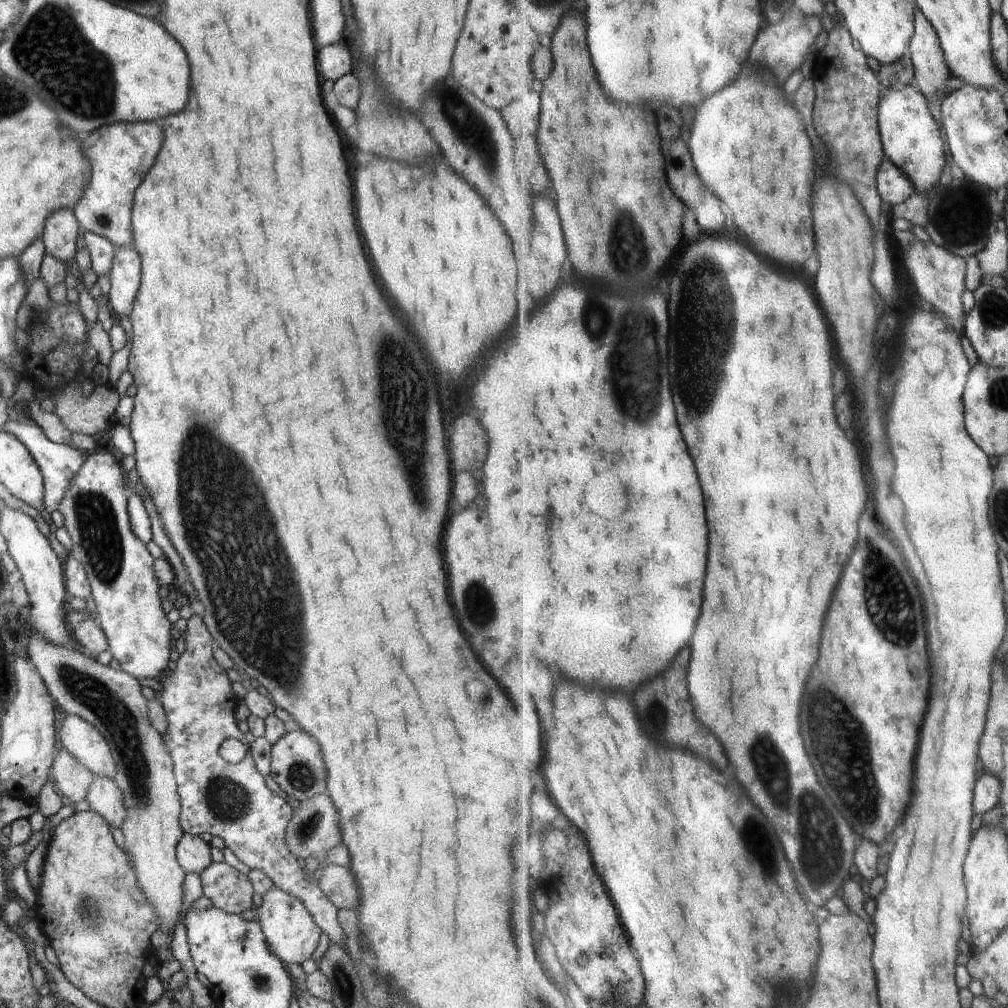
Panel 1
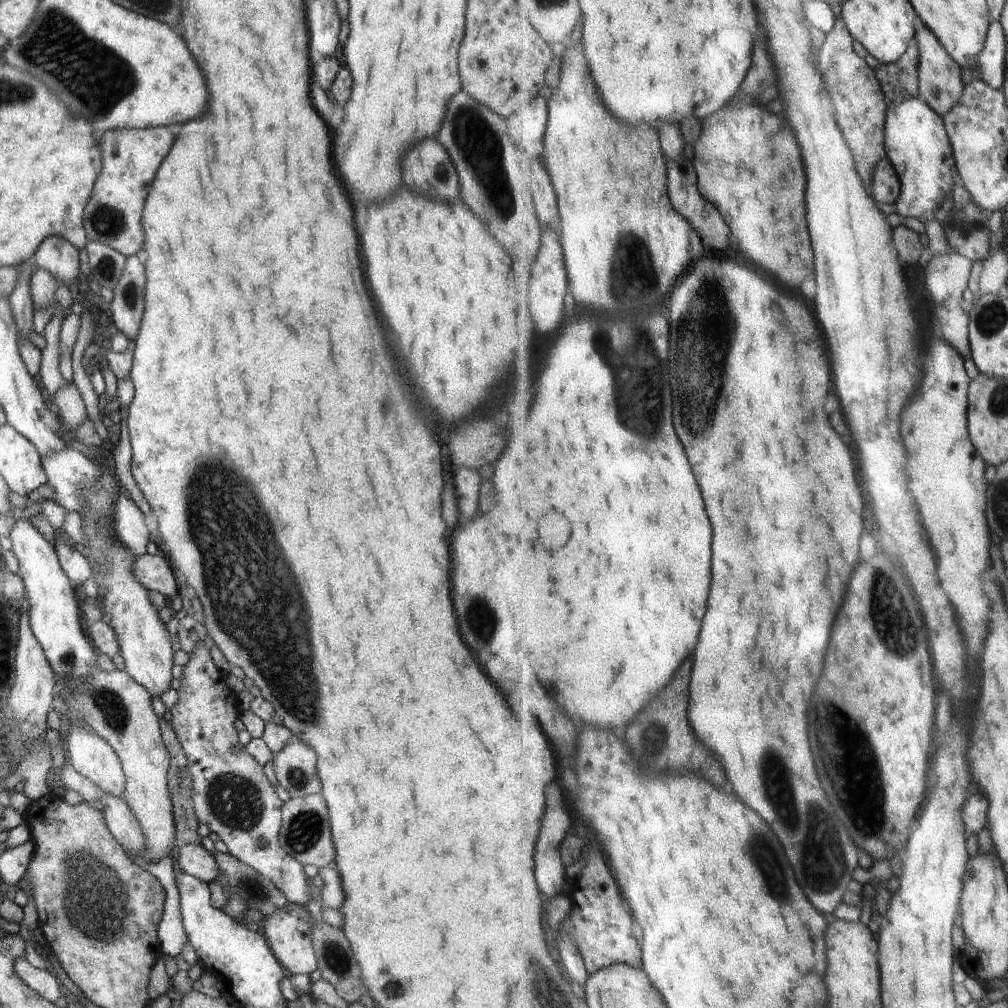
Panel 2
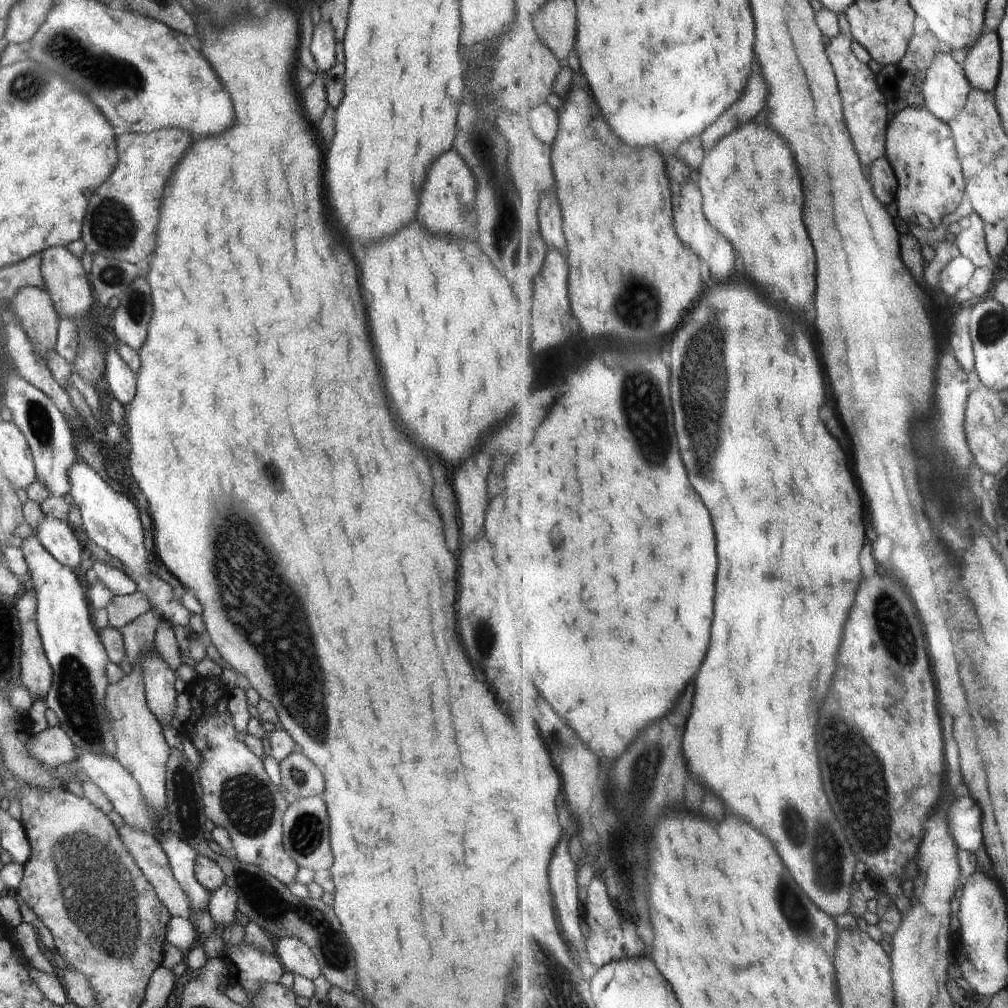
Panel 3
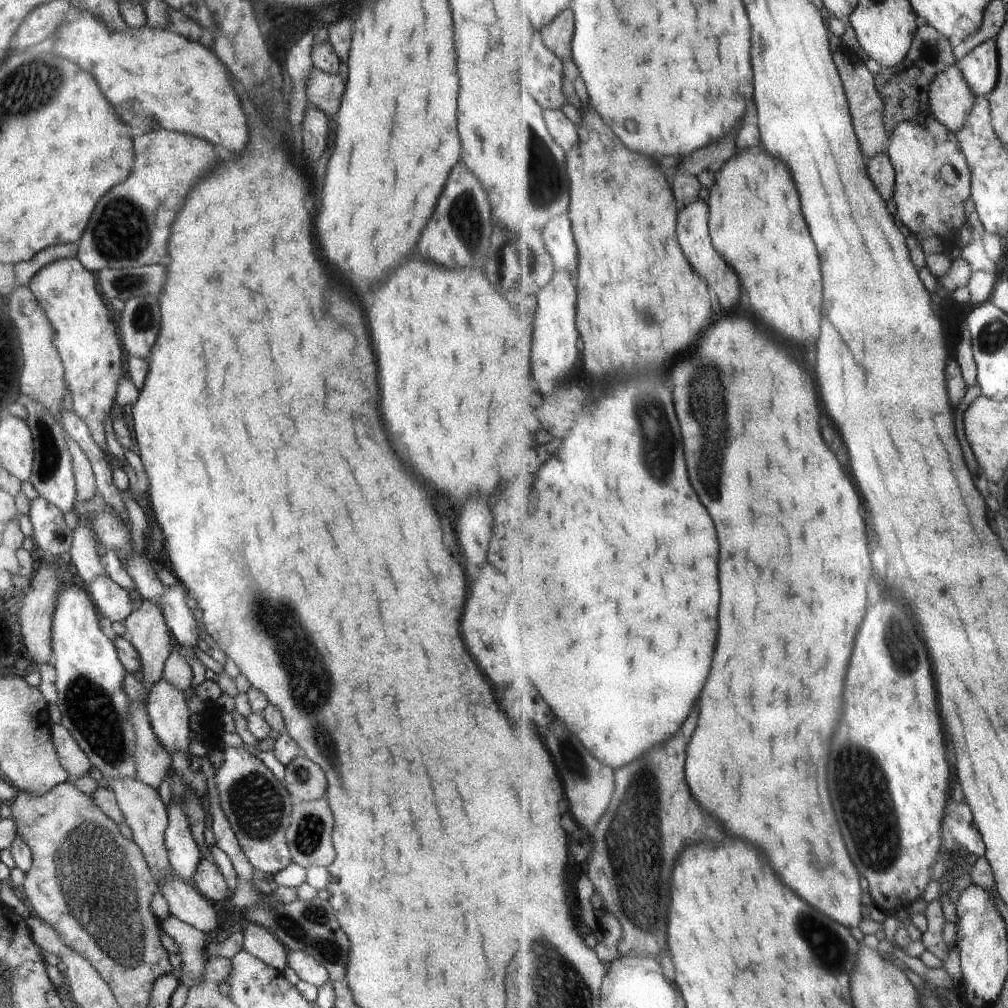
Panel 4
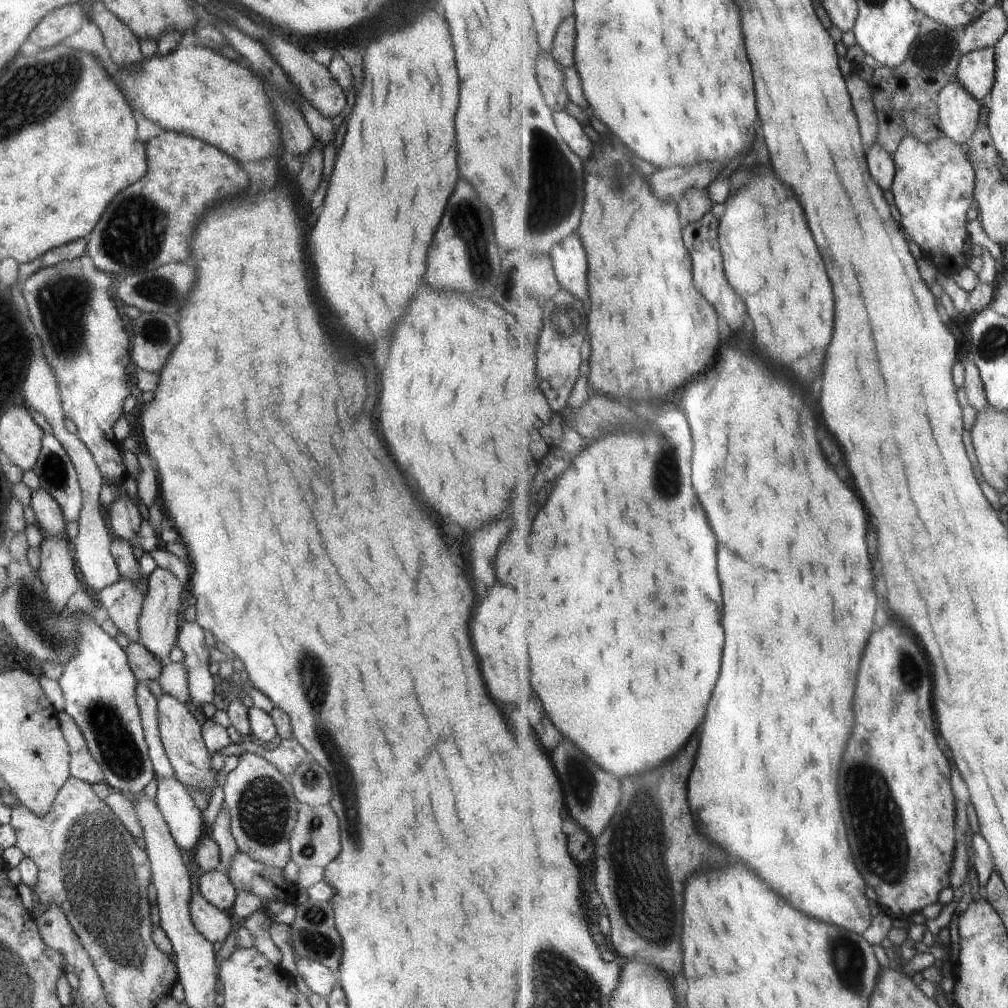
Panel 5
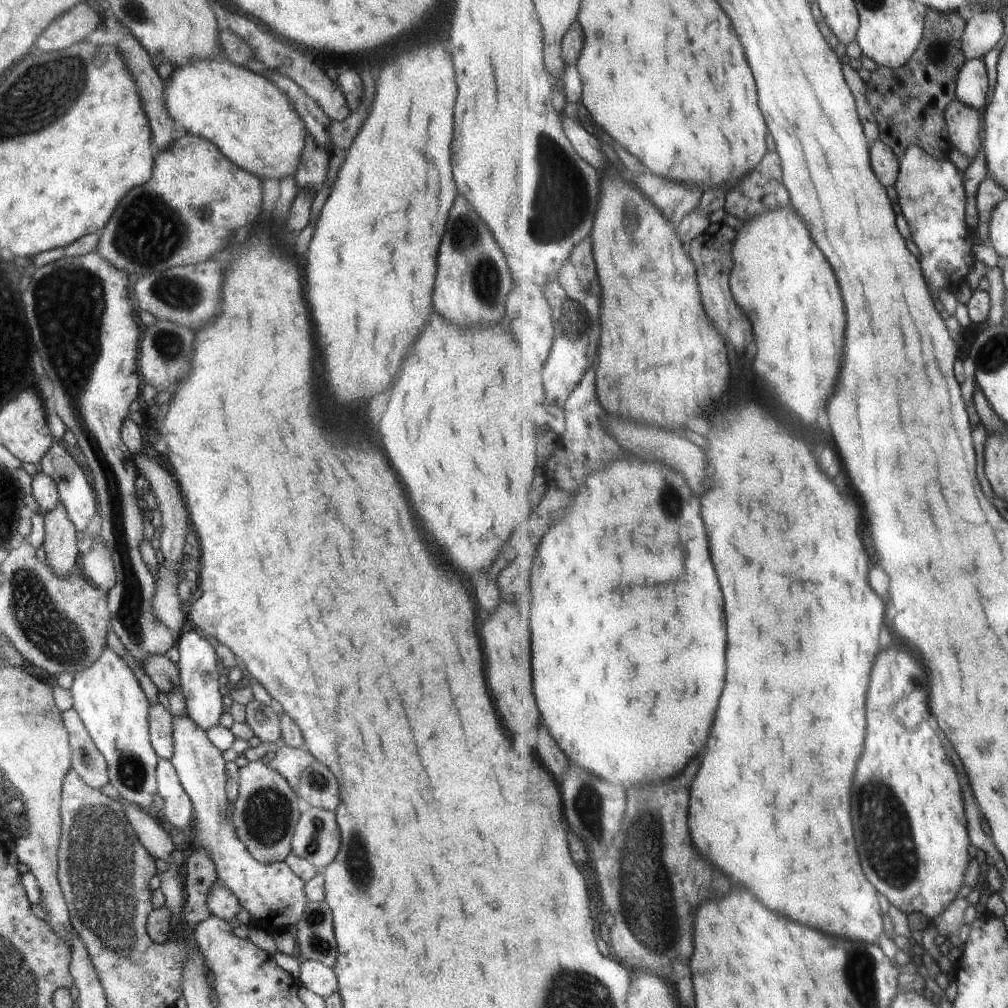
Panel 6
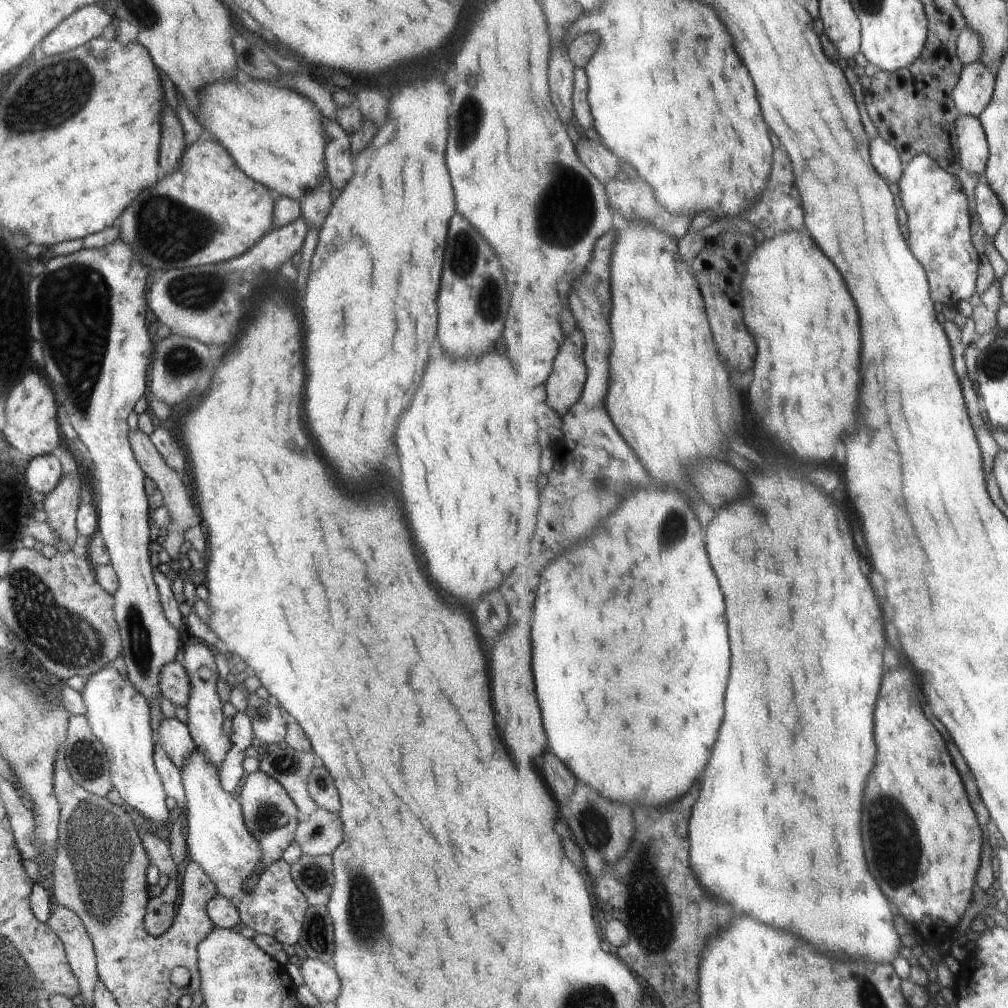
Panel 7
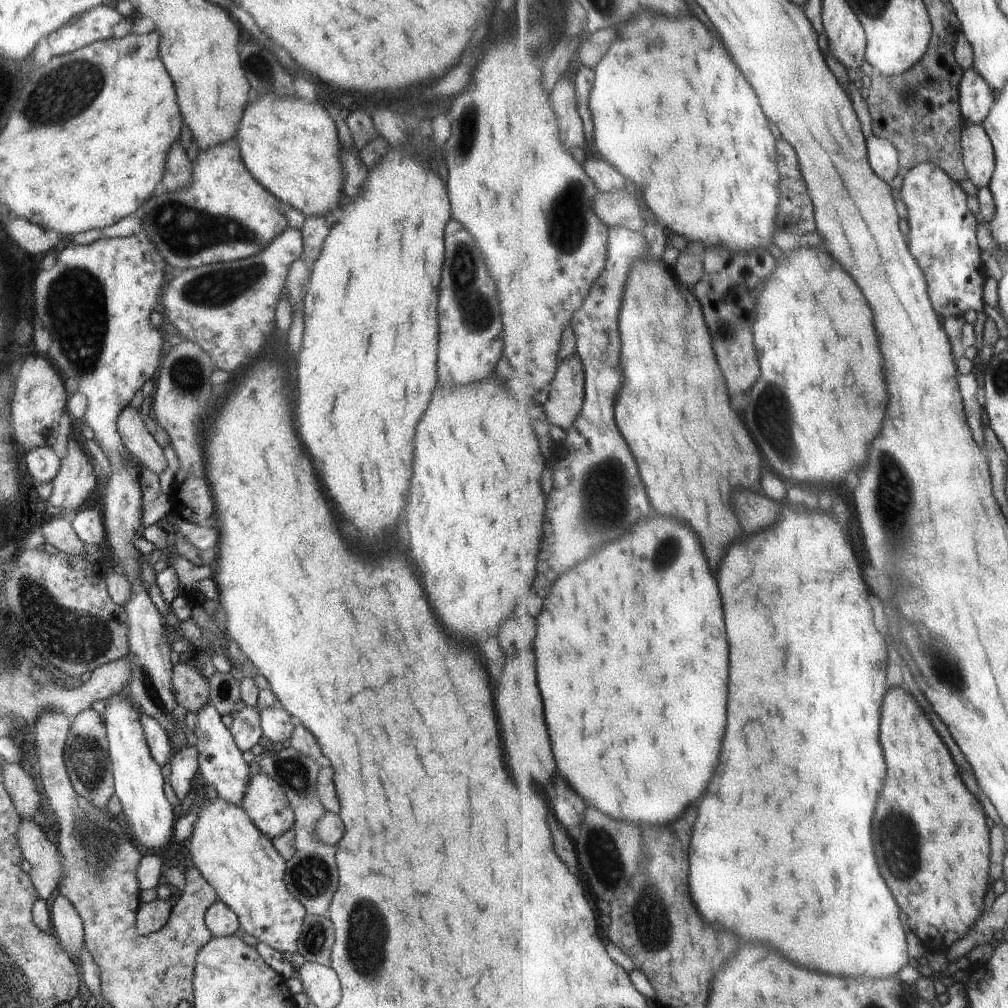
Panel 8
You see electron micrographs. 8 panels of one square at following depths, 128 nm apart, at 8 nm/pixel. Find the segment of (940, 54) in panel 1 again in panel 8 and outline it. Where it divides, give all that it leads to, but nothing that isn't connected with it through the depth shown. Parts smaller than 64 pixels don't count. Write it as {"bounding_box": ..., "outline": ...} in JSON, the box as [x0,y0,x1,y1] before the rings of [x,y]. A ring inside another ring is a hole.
{"bounding_box":[963,125,998,189],"outline":[[[968,125],[963,132],[963,153],[969,180],[978,189],[990,187],[998,160],[995,144],[984,125]]]}

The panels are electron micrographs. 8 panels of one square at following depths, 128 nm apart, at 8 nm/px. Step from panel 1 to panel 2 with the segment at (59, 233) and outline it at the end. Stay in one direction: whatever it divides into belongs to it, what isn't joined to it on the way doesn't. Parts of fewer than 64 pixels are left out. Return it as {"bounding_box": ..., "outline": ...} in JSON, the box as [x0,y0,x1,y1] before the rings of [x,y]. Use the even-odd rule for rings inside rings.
{"bounding_box":[32,234,82,287],"outline":[[[52,234],[46,240],[42,240],[32,262],[37,268],[50,272],[66,287],[74,286],[78,274],[82,272],[82,267],[79,265],[79,251],[68,239],[58,234]]]}

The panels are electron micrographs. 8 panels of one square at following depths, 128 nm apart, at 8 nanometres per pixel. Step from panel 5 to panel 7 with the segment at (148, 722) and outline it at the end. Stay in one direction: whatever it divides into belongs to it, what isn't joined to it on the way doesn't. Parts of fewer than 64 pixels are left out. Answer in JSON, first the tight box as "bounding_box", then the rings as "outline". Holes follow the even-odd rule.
{"bounding_box":[155,717,195,771],"outline":[[[164,717],[155,732],[155,738],[179,771],[195,751],[195,744],[187,724],[180,722],[176,717],[171,719]]]}

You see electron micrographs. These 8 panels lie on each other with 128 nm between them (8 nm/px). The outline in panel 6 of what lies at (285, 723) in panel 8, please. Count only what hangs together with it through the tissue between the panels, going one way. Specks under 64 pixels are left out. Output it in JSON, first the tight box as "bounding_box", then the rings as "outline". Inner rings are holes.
{"bounding_box":[245,700,281,745],"outline":[[[252,700],[245,706],[245,723],[263,745],[276,743],[281,737],[280,720],[276,712],[266,708],[264,704]]]}

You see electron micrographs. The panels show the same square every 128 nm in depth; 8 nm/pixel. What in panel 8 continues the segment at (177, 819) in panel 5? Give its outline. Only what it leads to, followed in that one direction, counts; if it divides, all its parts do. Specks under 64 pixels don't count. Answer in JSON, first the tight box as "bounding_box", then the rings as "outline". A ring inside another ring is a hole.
{"bounding_box":[139,712,173,766],"outline":[[[141,712],[139,721],[152,758],[156,761],[156,764],[164,766],[173,754],[173,747],[170,745],[171,740],[168,738],[167,732],[155,718],[148,716],[148,713]]]}

